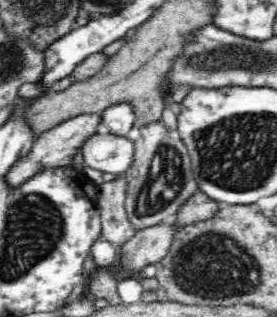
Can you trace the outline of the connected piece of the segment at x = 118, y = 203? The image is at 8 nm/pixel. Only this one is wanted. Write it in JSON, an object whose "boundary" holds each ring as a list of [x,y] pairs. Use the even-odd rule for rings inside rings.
{"boundary":[[[117,175],[111,183],[98,184],[100,218],[102,223],[102,239],[115,245],[123,245],[135,235],[137,228],[133,226],[124,206],[126,199],[126,181],[124,175]]]}

